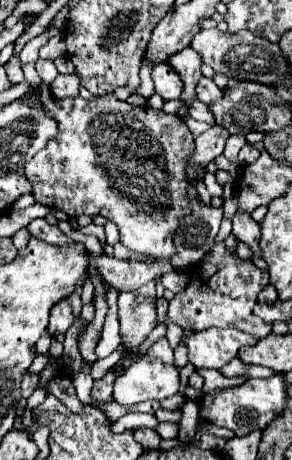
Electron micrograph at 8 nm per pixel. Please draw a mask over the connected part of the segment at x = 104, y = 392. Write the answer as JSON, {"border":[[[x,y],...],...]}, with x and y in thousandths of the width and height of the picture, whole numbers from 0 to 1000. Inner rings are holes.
{"border":[[[366,809],[346,826],[332,826],[318,835],[318,870],[380,870],[380,852],[387,852],[387,830],[394,830],[401,813]]]}

